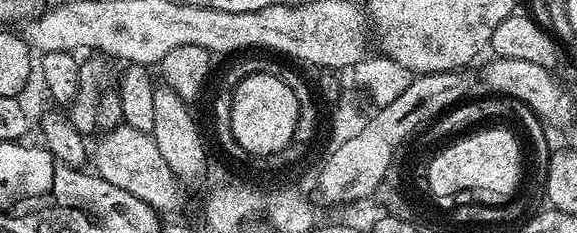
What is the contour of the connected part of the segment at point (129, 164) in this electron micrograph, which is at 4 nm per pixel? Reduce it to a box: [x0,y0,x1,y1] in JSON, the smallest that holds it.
[91,125,182,213]

